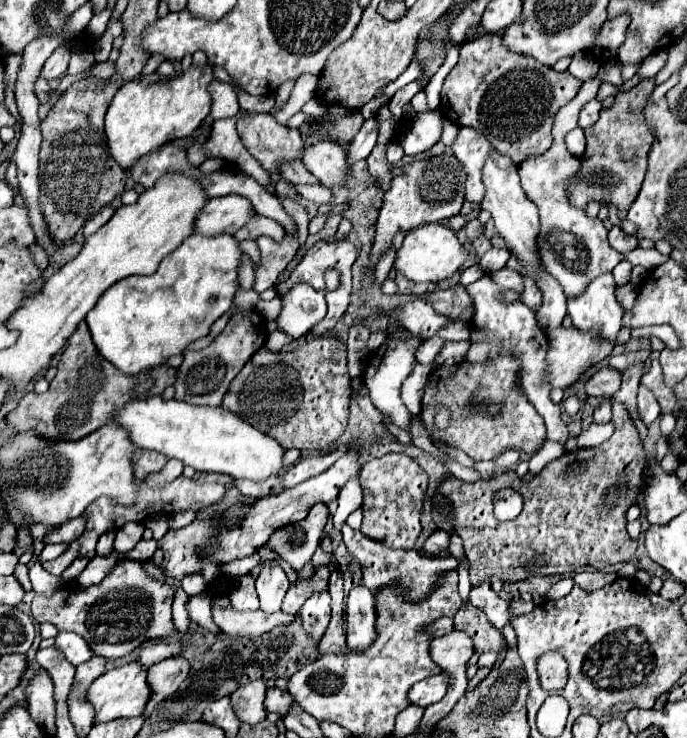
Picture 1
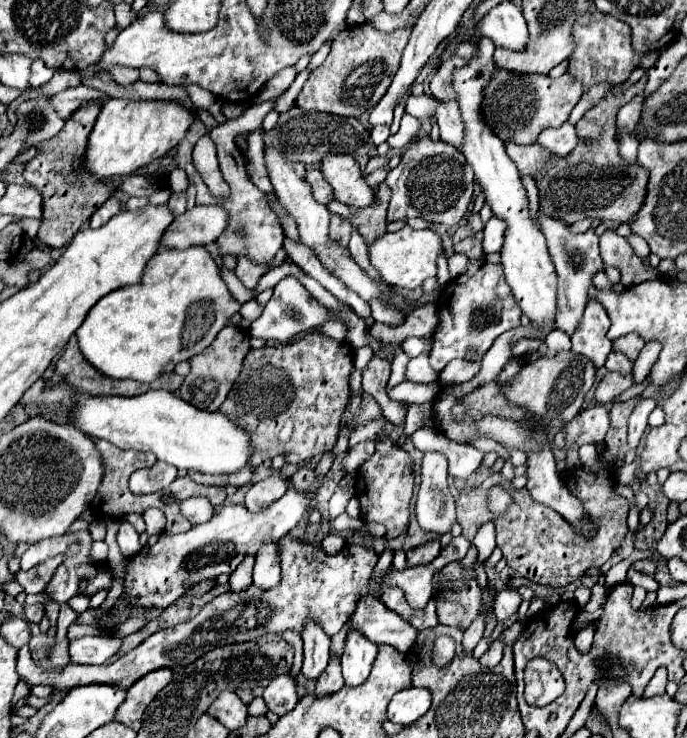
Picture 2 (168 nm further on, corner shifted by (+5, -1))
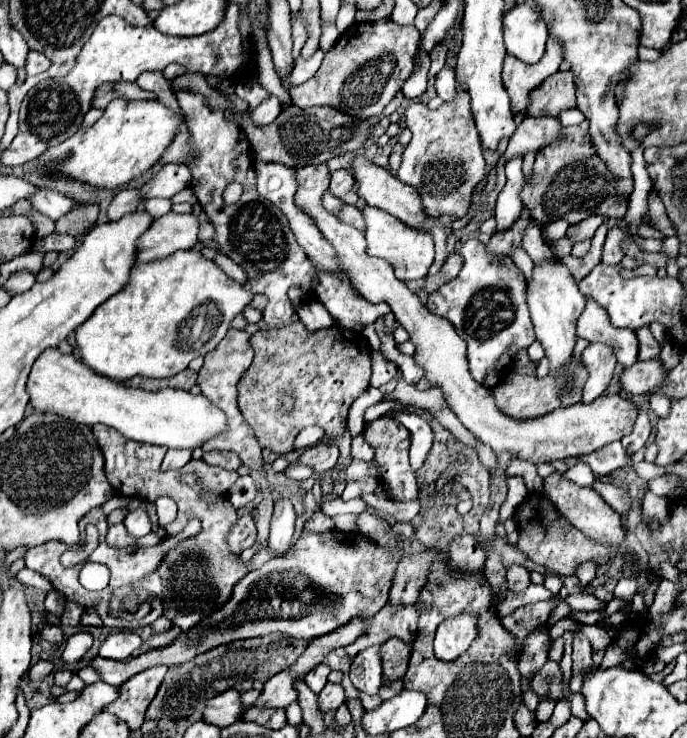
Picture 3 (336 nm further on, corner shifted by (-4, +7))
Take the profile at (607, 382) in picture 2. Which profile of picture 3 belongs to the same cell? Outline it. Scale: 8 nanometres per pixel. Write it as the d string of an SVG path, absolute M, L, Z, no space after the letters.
M656 359L638 361L632 367L624 369L620 377L620 385L622 391L626 391L628 395L648 395L650 391L662 387L666 383L666 377L668 371L660 361Z

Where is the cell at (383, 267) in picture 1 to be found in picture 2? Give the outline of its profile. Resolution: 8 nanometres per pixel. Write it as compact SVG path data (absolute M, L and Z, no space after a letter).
M381 183L377 189L377 195L375 195L375 203L371 207L355 209L351 217L345 217L359 231L359 235L365 239L367 245L373 245L379 237L383 237L387 233L385 211L389 205L389 197L391 197L389 187L385 183Z

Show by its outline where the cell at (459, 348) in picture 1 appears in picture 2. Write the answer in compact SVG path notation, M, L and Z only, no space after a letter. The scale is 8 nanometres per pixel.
M409 337L409 339L403 341L403 349L405 349L405 353L409 357L417 357L417 355L421 355L425 351L431 351L431 347L433 347L433 337L429 337L429 339L425 339L425 337Z

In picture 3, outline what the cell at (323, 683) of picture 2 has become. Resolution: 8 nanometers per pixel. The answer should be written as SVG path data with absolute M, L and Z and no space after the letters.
M326 683L326 687L318 695L318 709L320 709L320 713L336 711L342 703L344 703L344 689L338 683Z

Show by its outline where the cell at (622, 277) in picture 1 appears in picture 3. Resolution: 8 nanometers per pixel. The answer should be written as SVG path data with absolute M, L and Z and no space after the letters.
M644 264L638 267L638 269L624 269L624 267L618 265L618 269L620 269L620 275L622 275L622 277L655 276L657 274L656 267L650 264Z

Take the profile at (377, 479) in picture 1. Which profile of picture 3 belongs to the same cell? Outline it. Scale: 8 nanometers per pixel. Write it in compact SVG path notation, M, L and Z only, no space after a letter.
M384 415L372 423L366 425L364 429L364 439L366 443L372 445L374 449L374 459L380 465L380 475L382 475L382 483L386 485L386 489L392 493L394 501L410 501L410 499L418 499L418 483L416 483L416 473L410 469L408 463L408 449L410 449L410 431L400 425L394 417Z

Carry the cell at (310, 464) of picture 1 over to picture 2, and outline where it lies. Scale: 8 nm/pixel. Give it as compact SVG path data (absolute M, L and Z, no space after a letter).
M281 473L277 475L269 475L267 479L259 481L259 483L253 483L245 495L245 507L249 511L259 511L263 509L265 505L277 501L279 497L285 495L289 487L289 479L283 477Z

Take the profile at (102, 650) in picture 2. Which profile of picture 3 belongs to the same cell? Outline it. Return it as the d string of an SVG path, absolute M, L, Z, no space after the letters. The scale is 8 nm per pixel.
M114 631L106 637L106 641L100 647L100 655L104 659L116 659L124 661L128 659L138 647L142 645L142 637L132 631Z

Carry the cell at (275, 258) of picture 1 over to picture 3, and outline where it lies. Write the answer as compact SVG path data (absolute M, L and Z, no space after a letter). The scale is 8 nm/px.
M216 253L214 263L216 263L216 265L218 265L230 279L234 279L234 281L238 281L238 283L244 283L244 281L246 281L246 273L244 273L244 269L242 269L238 263L230 261L226 255Z

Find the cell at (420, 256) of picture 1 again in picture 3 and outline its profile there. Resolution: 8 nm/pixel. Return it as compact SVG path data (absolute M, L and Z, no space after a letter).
M364 207L362 217L366 221L364 235L368 241L370 257L380 257L380 259L388 261L394 267L394 273L400 281L422 279L428 275L428 269L434 261L434 241L432 241L430 233L408 229L404 223L400 223L398 219L394 219L392 215L388 215L376 207Z

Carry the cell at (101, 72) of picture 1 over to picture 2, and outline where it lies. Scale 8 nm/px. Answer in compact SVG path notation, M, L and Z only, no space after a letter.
M125 67L113 69L111 77L113 77L117 83L121 83L121 85L131 85L131 83L135 83L135 81L139 79L139 75L137 75L135 69L125 69Z

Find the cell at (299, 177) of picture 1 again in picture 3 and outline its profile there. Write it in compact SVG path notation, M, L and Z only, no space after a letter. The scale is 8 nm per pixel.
M340 169L340 171L334 171L332 173L332 181L330 181L330 191L342 199L344 203L352 203L356 205L358 203L358 193L356 193L356 185L354 185L354 175L346 169Z

